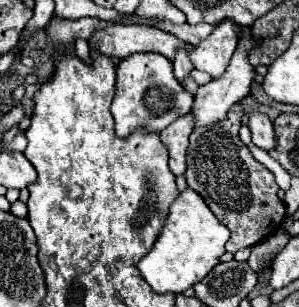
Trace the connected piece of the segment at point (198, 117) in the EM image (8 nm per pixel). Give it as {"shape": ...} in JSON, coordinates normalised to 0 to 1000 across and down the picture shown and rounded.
{"shape":[[[819,98],[806,130],[806,143],[793,150],[779,189],[773,189],[773,208],[766,221],[753,228],[753,241],[732,254],[732,261],[712,261],[686,280],[666,280],[659,306],[652,306],[652,339],[639,352],[639,378],[645,378],[645,417],[692,417],[706,404],[726,404],[739,391],[753,391],[766,352],[793,332],[806,332],[826,306],[833,306],[833,280],[839,280],[839,261],[853,248],[853,228],[846,215],[826,202],[826,169],[846,156],[846,117],[839,117],[839,98]]]}

